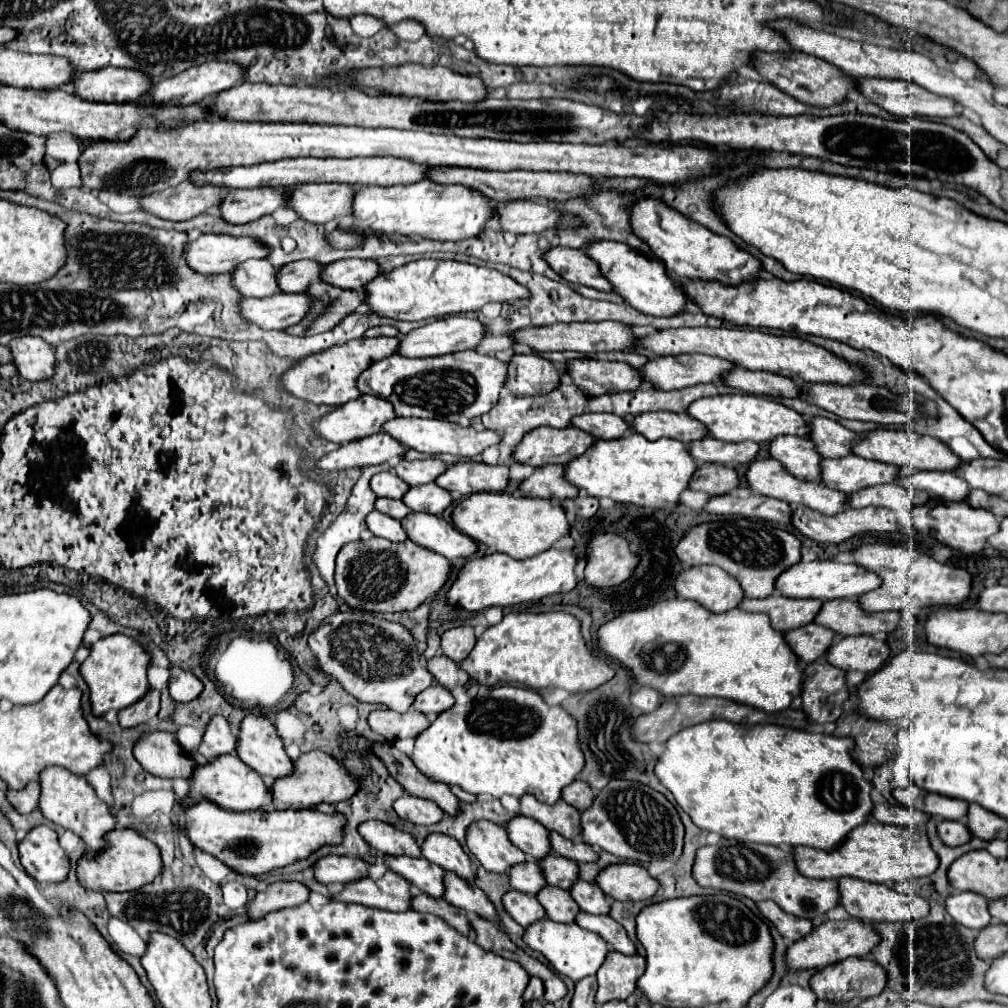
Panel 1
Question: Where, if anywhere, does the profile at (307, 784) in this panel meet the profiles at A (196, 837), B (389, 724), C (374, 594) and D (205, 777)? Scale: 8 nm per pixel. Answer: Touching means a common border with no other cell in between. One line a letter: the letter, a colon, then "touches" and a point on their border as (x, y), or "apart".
A: touches (289, 809)
B: apart
C: apart
D: touches (271, 795)

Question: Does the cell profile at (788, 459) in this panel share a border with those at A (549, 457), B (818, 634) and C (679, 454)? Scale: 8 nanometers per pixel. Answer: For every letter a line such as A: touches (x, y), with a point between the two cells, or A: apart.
A: apart
B: apart
C: apart

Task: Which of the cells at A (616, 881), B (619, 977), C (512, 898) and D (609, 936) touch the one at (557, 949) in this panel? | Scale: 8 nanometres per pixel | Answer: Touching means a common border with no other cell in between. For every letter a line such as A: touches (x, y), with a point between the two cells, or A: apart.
A: apart
B: touches (602, 962)
C: touches (535, 921)
D: touches (595, 932)

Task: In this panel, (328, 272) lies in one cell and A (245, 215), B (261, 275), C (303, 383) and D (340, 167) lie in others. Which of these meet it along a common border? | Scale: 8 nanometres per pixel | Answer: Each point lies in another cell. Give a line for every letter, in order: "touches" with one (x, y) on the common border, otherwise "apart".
A: apart
B: apart
C: apart
D: apart

